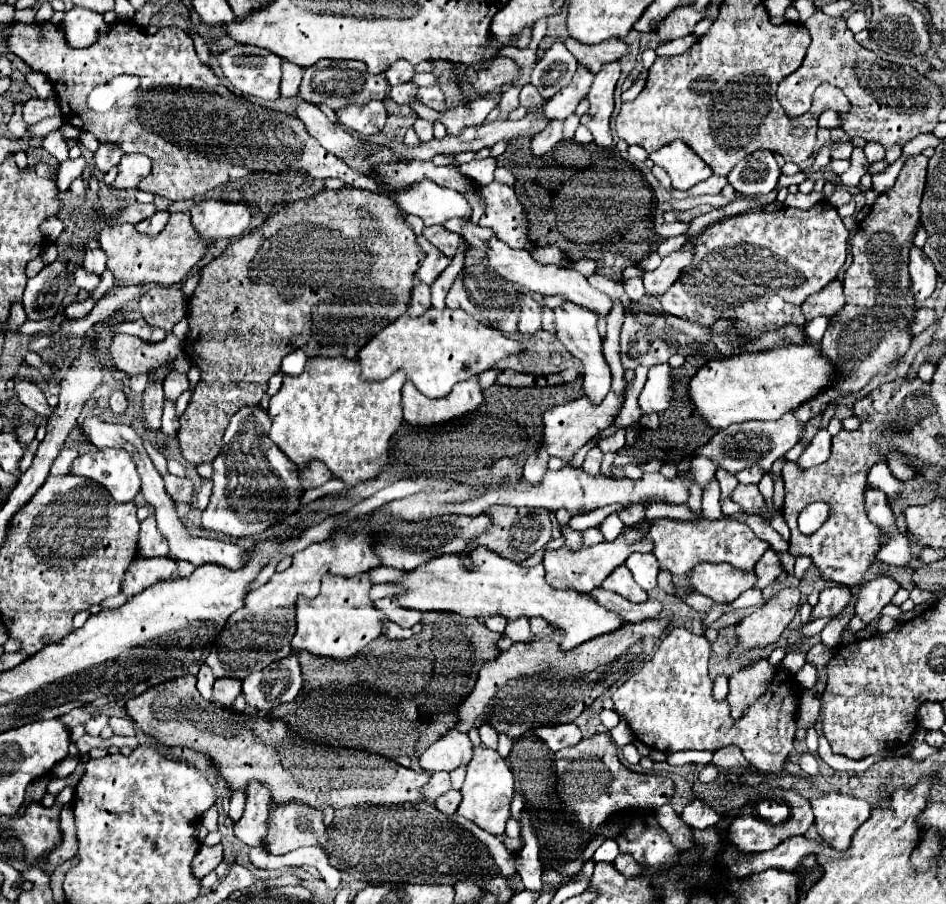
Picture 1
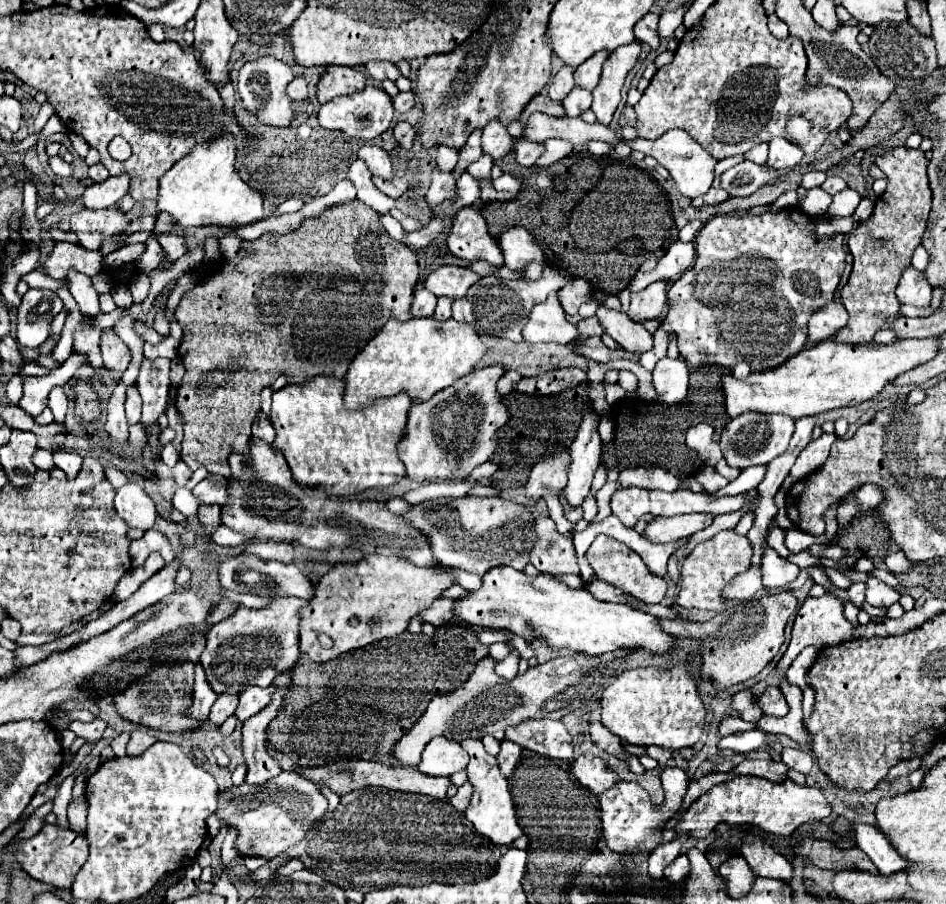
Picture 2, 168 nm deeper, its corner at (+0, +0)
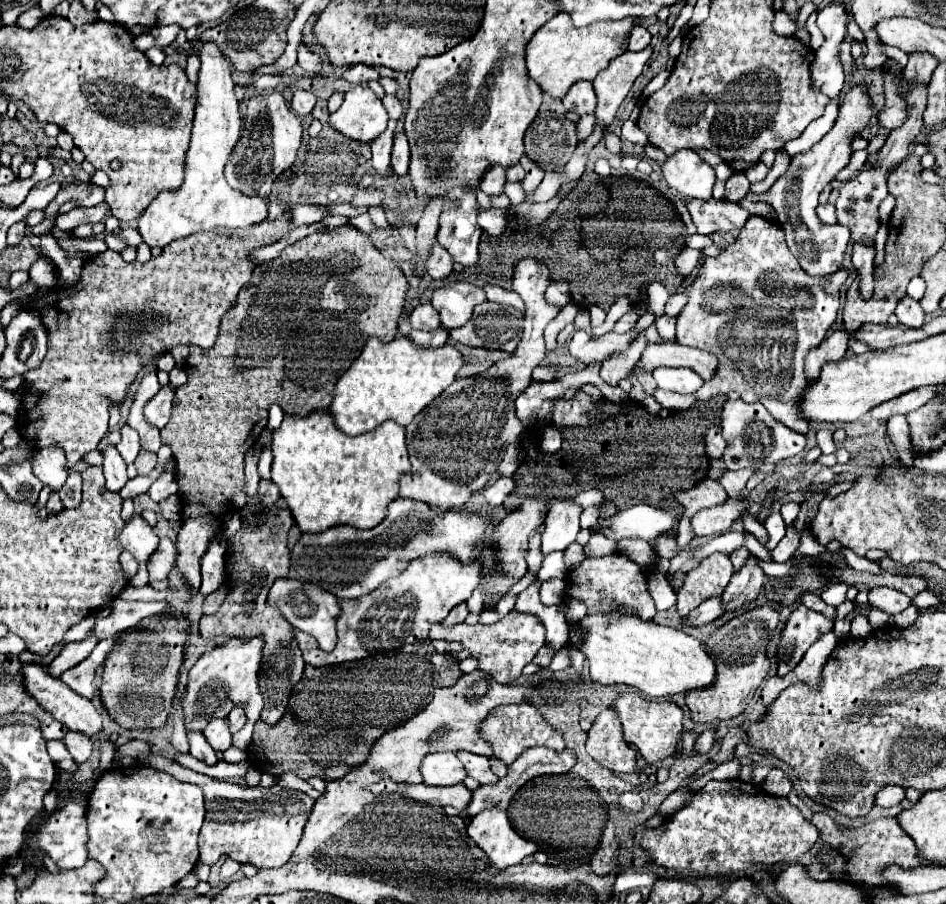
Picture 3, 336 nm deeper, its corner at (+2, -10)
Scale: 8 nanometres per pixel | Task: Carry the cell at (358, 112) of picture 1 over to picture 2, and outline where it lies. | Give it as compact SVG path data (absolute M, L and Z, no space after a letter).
M367 83L365 89L355 93L355 95L337 97L337 99L321 105L317 117L319 117L319 125L325 129L339 129L351 137L369 141L369 139L379 137L381 133L385 133L391 127L393 103L391 103L391 97L381 87Z

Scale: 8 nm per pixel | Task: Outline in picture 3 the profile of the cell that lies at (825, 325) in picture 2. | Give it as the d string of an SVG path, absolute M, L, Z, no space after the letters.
M831 331L825 341L821 341L821 345L809 349L807 357L805 357L805 375L809 381L819 377L821 365L825 361L839 361L847 347L849 347L849 333L847 331Z

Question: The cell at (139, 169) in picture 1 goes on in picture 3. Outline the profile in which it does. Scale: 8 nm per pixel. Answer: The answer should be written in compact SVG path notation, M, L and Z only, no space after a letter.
M103 201L101 205L95 207L75 207L65 215L59 215L55 225L63 231L73 231L81 223L99 223L109 215L109 205Z

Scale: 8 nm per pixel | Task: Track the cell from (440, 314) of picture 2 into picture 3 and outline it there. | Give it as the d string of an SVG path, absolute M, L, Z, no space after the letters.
M437 327L435 331L429 331L429 333L425 333L425 335L411 335L409 333L409 337L413 339L413 343L419 343L419 345L429 345L429 347L439 347L439 345L443 345L445 341L447 341L447 335L449 331L445 329L445 327Z

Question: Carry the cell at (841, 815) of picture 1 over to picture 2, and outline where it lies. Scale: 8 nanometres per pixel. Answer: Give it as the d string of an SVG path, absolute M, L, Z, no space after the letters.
M855 825L851 839L855 839L855 845L871 857L881 875L895 875L899 871L907 871L911 865L873 825Z

